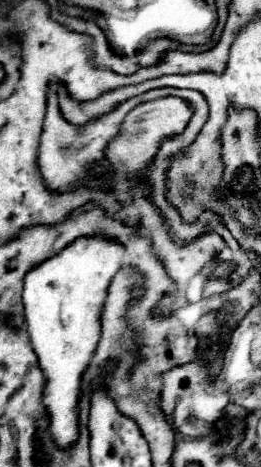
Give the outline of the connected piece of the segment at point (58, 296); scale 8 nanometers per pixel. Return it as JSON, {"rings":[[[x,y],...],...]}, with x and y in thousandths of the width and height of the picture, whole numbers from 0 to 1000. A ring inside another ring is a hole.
{"rings":[[[303,507],[303,516],[241,533],[226,550],[165,559],[149,576],[119,576],[96,593],[96,700],[149,769],[149,790],[172,803],[165,867],[188,884],[180,923],[226,961],[272,961],[303,940],[310,807],[372,747],[410,619],[433,589],[464,576],[471,546],[471,525],[441,516],[402,507]]]}

